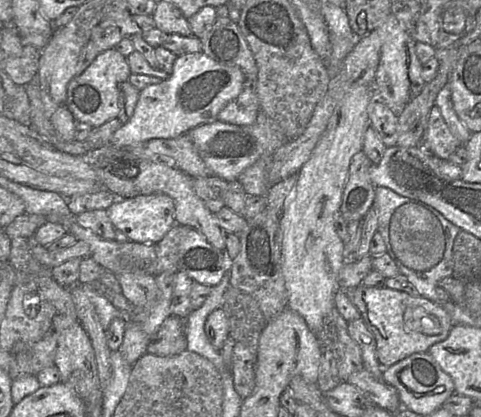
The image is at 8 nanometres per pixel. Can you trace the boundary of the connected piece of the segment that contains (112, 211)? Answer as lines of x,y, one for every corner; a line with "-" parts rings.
156,193
131,198
117,198
107,209
107,213
116,232
130,241
155,244
162,240
175,223
174,202
166,194

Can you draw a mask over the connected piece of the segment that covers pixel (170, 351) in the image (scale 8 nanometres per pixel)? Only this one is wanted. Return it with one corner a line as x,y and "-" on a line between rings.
170,315
151,335
146,352
157,356
172,356
186,350
183,320

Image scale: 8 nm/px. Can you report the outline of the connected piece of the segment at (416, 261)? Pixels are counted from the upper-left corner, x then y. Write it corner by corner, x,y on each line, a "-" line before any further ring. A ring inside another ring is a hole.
375,187
375,199
372,207
378,216
377,232
382,236
386,245
386,252
396,264
399,274
406,276
416,288
418,295
437,303
435,288
440,281
452,275
453,243
461,229
432,207
403,197
385,187

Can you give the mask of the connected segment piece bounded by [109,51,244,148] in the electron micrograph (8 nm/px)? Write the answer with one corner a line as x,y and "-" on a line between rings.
203,51
178,56
172,73
167,78
140,91
133,115
114,132
109,145
115,148
130,148
154,138
177,138
197,126
213,122
227,103
236,100
242,90
243,82
244,74
239,67
222,65

